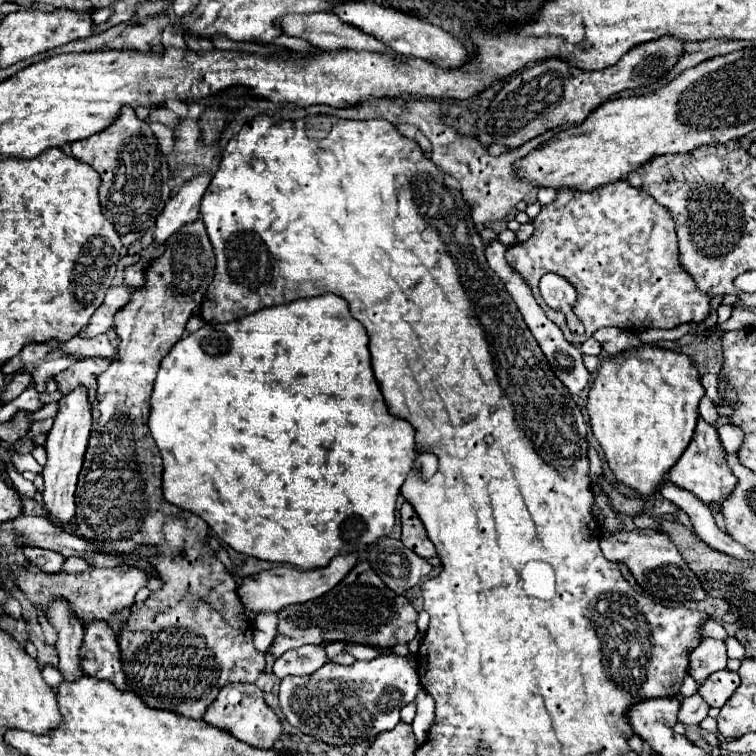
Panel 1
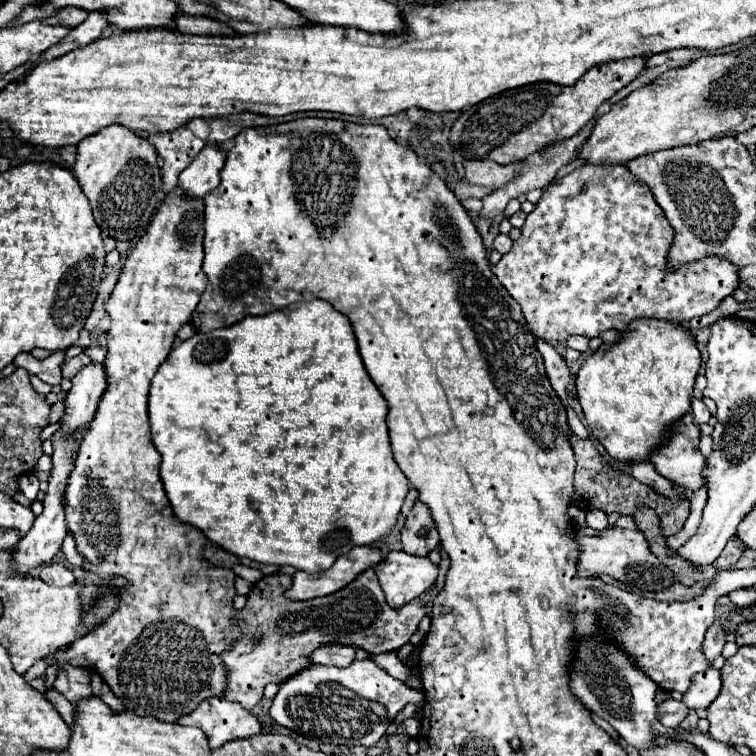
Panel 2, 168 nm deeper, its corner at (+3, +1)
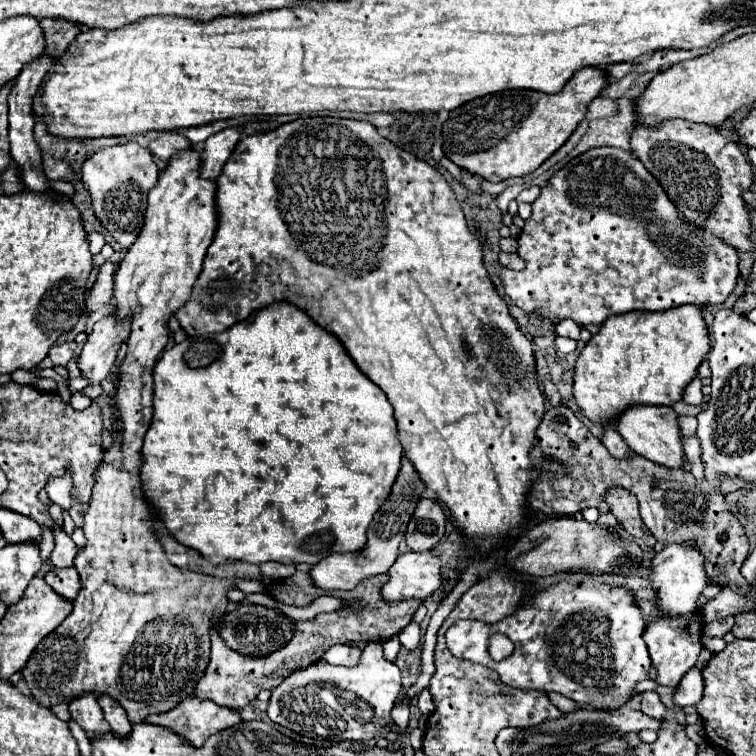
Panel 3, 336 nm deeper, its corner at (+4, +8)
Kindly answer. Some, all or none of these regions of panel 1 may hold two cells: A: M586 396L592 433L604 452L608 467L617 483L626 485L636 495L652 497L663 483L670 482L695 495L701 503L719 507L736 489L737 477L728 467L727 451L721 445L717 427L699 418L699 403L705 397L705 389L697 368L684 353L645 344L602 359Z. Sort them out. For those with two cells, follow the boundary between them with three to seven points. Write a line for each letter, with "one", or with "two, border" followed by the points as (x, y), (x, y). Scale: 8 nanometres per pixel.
A: two, border (698, 417), (687, 446), (667, 472), (667, 481)

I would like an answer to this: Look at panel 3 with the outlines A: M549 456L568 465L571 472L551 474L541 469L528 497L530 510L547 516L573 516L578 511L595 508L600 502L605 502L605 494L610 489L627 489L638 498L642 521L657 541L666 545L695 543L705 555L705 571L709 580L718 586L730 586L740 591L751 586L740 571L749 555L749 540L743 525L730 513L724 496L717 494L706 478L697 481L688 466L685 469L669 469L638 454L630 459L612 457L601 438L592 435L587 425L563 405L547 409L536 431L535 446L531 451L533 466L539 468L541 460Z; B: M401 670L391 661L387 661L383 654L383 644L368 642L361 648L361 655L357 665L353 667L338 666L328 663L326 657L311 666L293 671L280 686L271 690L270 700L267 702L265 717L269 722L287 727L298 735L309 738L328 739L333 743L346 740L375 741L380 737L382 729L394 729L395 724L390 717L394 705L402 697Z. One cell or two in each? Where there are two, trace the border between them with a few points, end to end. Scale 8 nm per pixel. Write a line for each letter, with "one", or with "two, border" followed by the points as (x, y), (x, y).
A: one
B: one

